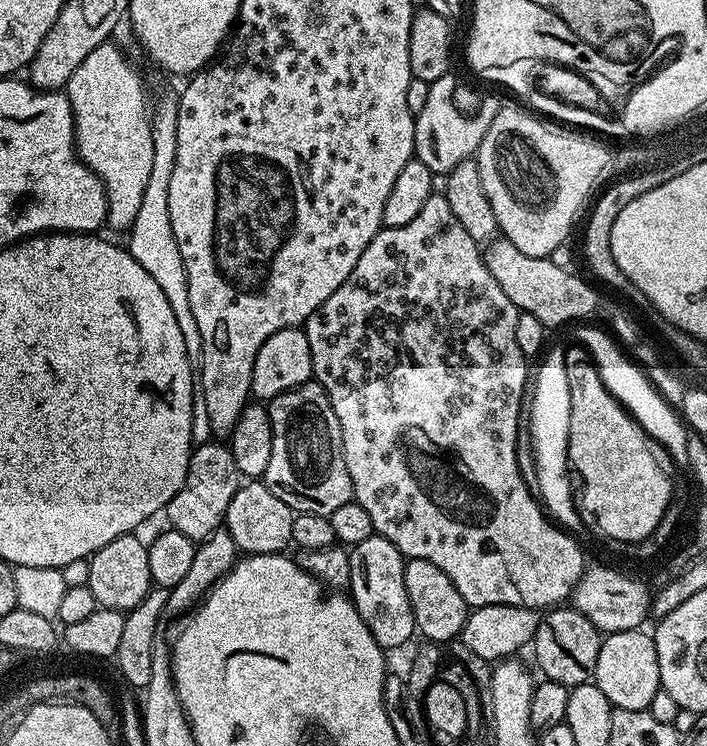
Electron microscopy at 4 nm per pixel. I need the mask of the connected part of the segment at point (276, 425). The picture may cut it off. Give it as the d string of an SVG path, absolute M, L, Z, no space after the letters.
M309 382L286 390L275 396L267 405L270 414L270 426L274 430L274 454L270 454L270 466L266 466L266 474L262 483L277 498L282 498L293 513L309 512L319 516L331 517L338 506L346 506L352 499L352 483L350 470L346 470L346 454L342 446L342 430L338 426L338 414L334 414L334 406L330 406L330 398L321 384Z

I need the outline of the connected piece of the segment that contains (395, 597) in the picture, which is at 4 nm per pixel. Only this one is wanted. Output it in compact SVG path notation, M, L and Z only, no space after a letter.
M373 534L366 538L366 542L358 542L350 548L350 599L362 622L374 634L374 642L385 650L400 648L411 636L417 635L414 622L414 610L410 610L410 598L406 594L406 578L404 577L404 565L406 557L397 550L385 536Z

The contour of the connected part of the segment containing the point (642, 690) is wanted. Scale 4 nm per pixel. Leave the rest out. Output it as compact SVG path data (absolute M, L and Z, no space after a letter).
M640 628L607 633L600 641L594 682L606 694L613 709L647 710L650 702L654 702L654 694L661 691L655 639Z

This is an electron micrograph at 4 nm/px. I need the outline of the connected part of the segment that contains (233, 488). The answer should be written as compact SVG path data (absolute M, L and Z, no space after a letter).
M209 442L193 447L192 461L186 470L186 482L182 482L182 490L170 498L166 509L166 517L171 531L186 534L186 538L203 542L217 531L224 523L224 515L230 506L230 498L240 489L242 477L238 466L234 466L234 454L227 443Z

